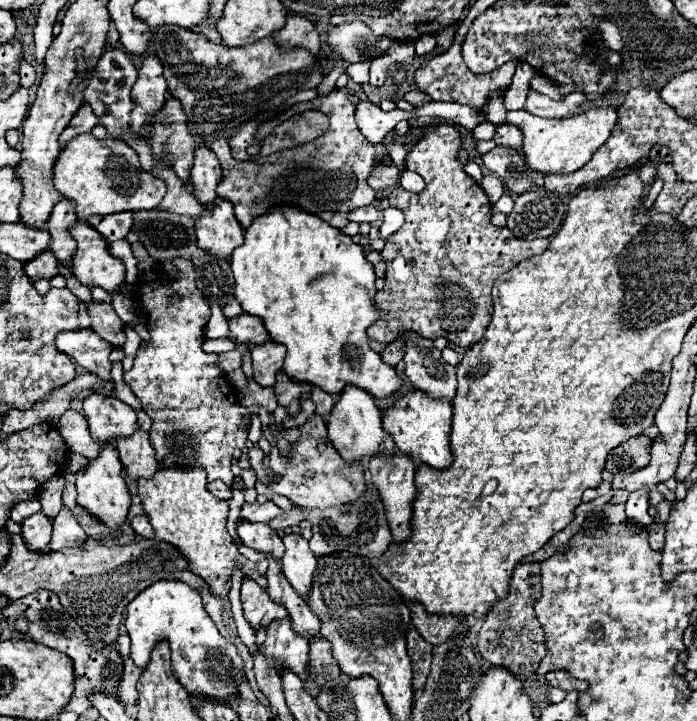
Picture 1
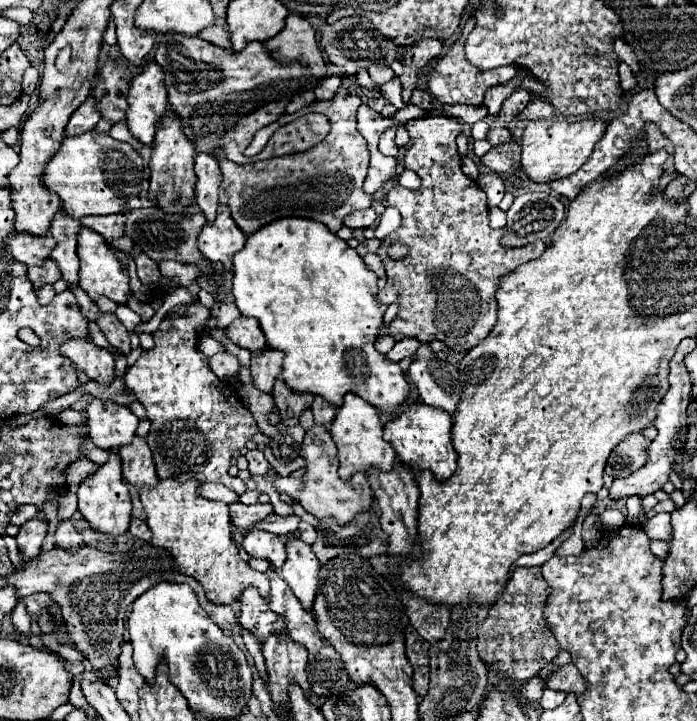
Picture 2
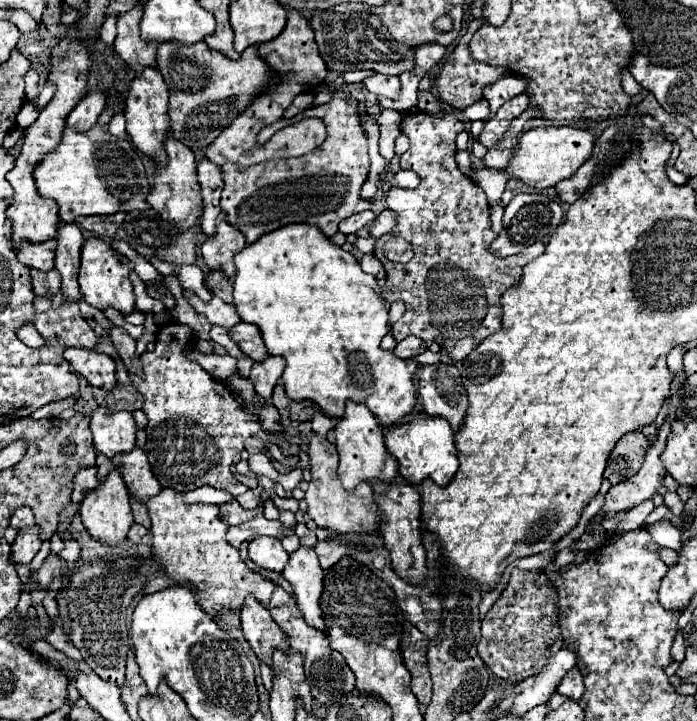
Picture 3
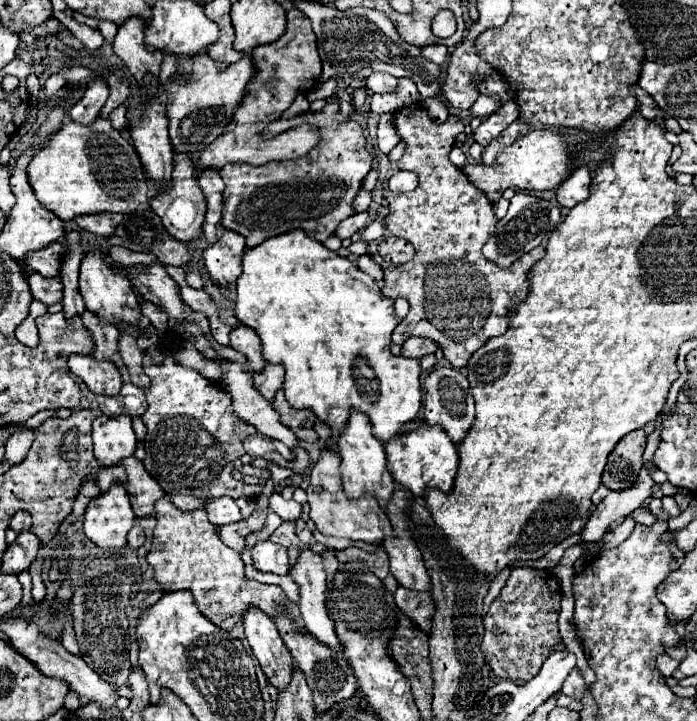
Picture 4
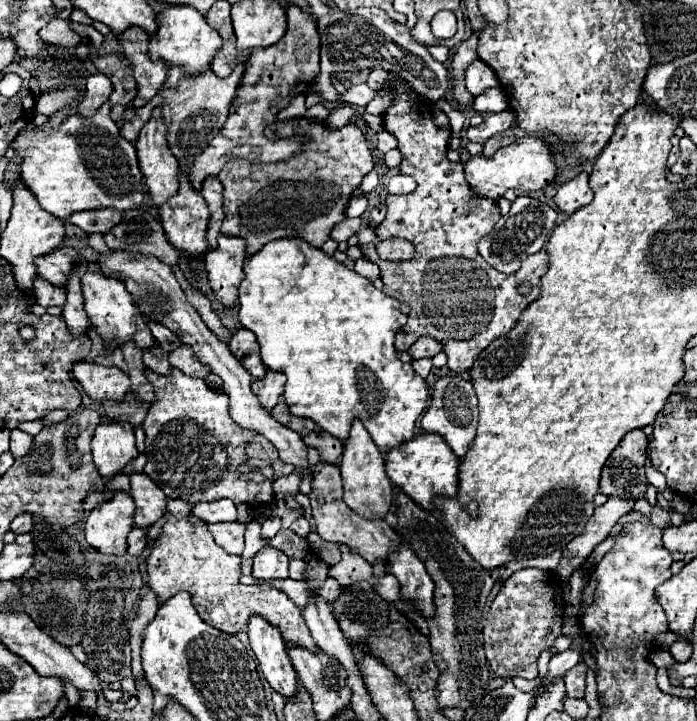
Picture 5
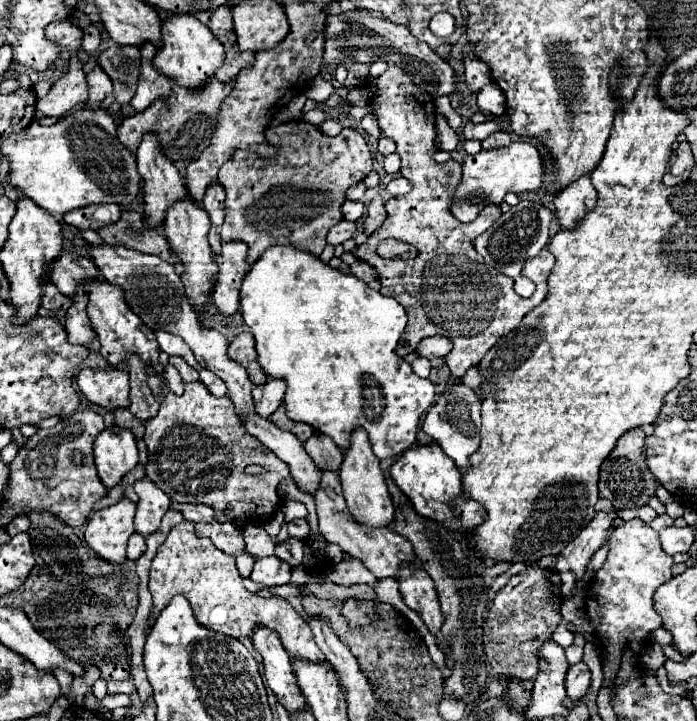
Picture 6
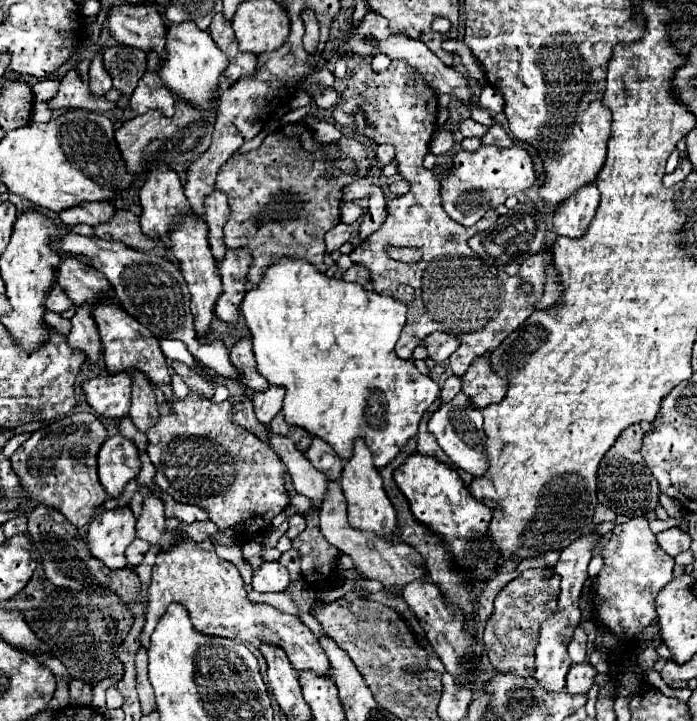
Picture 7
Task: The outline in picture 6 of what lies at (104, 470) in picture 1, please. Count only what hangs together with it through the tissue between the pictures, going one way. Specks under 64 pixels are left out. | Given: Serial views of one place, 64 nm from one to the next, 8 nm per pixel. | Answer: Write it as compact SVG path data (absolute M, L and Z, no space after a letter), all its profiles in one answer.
M122 498L118 504L92 514L84 538L102 560L112 564L126 560L126 542L134 534L134 512L136 506Z

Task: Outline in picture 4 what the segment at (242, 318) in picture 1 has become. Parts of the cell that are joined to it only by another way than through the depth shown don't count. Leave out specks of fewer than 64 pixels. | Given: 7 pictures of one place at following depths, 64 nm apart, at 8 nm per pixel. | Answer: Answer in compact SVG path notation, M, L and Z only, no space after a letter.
M238 324L230 334L230 348L238 350L246 356L250 372L262 372L264 370L266 362L262 358L262 344L260 344L260 338L256 336L256 332L252 332L252 328Z

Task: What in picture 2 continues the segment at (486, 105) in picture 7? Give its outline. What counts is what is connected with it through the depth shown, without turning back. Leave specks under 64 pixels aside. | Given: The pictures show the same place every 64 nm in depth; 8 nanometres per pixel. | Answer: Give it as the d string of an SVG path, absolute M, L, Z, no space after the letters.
M462 104L442 106L442 112L448 114L448 116L452 116L452 118L458 118L466 126L472 126L474 122L484 120L488 116L488 110L486 110L484 104L480 104L480 106L462 106Z

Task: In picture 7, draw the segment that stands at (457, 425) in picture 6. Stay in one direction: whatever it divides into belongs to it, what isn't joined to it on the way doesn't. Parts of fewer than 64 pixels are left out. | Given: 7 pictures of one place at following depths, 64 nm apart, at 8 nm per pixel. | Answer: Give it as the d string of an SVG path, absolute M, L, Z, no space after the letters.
M460 392L454 400L440 406L436 412L432 412L432 418L428 422L428 430L436 436L440 448L448 454L448 458L462 470L470 472L472 476L484 476L488 472L488 458L484 452L486 434L482 426L482 412L478 408L472 408L472 402Z

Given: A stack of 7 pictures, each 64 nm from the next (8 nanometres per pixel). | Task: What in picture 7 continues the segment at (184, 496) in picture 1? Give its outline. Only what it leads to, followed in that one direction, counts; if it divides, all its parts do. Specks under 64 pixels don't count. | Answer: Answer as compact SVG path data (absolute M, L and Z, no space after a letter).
M182 540L182 544L178 544L178 548L170 548L168 552L160 552L156 556L156 564L152 568L152 582L148 586L148 612L146 612L146 624L144 630L140 634L140 642L144 648L150 646L150 636L158 624L158 620L162 618L162 614L166 612L166 608L172 602L182 604L188 614L190 620L194 624L194 630L204 632L208 636L222 636L222 638L232 638L232 640L242 640L242 642L266 642L266 644L276 644L280 648L284 648L290 664L294 670L312 670L318 676L328 676L330 678L330 660L324 652L324 648L320 646L318 638L306 628L306 624L302 624L302 620L298 616L290 616L284 614L268 604L252 604L248 600L246 594L246 584L238 572L238 568L232 562L220 560L214 552L214 544L210 540L204 542L190 542L190 540Z

